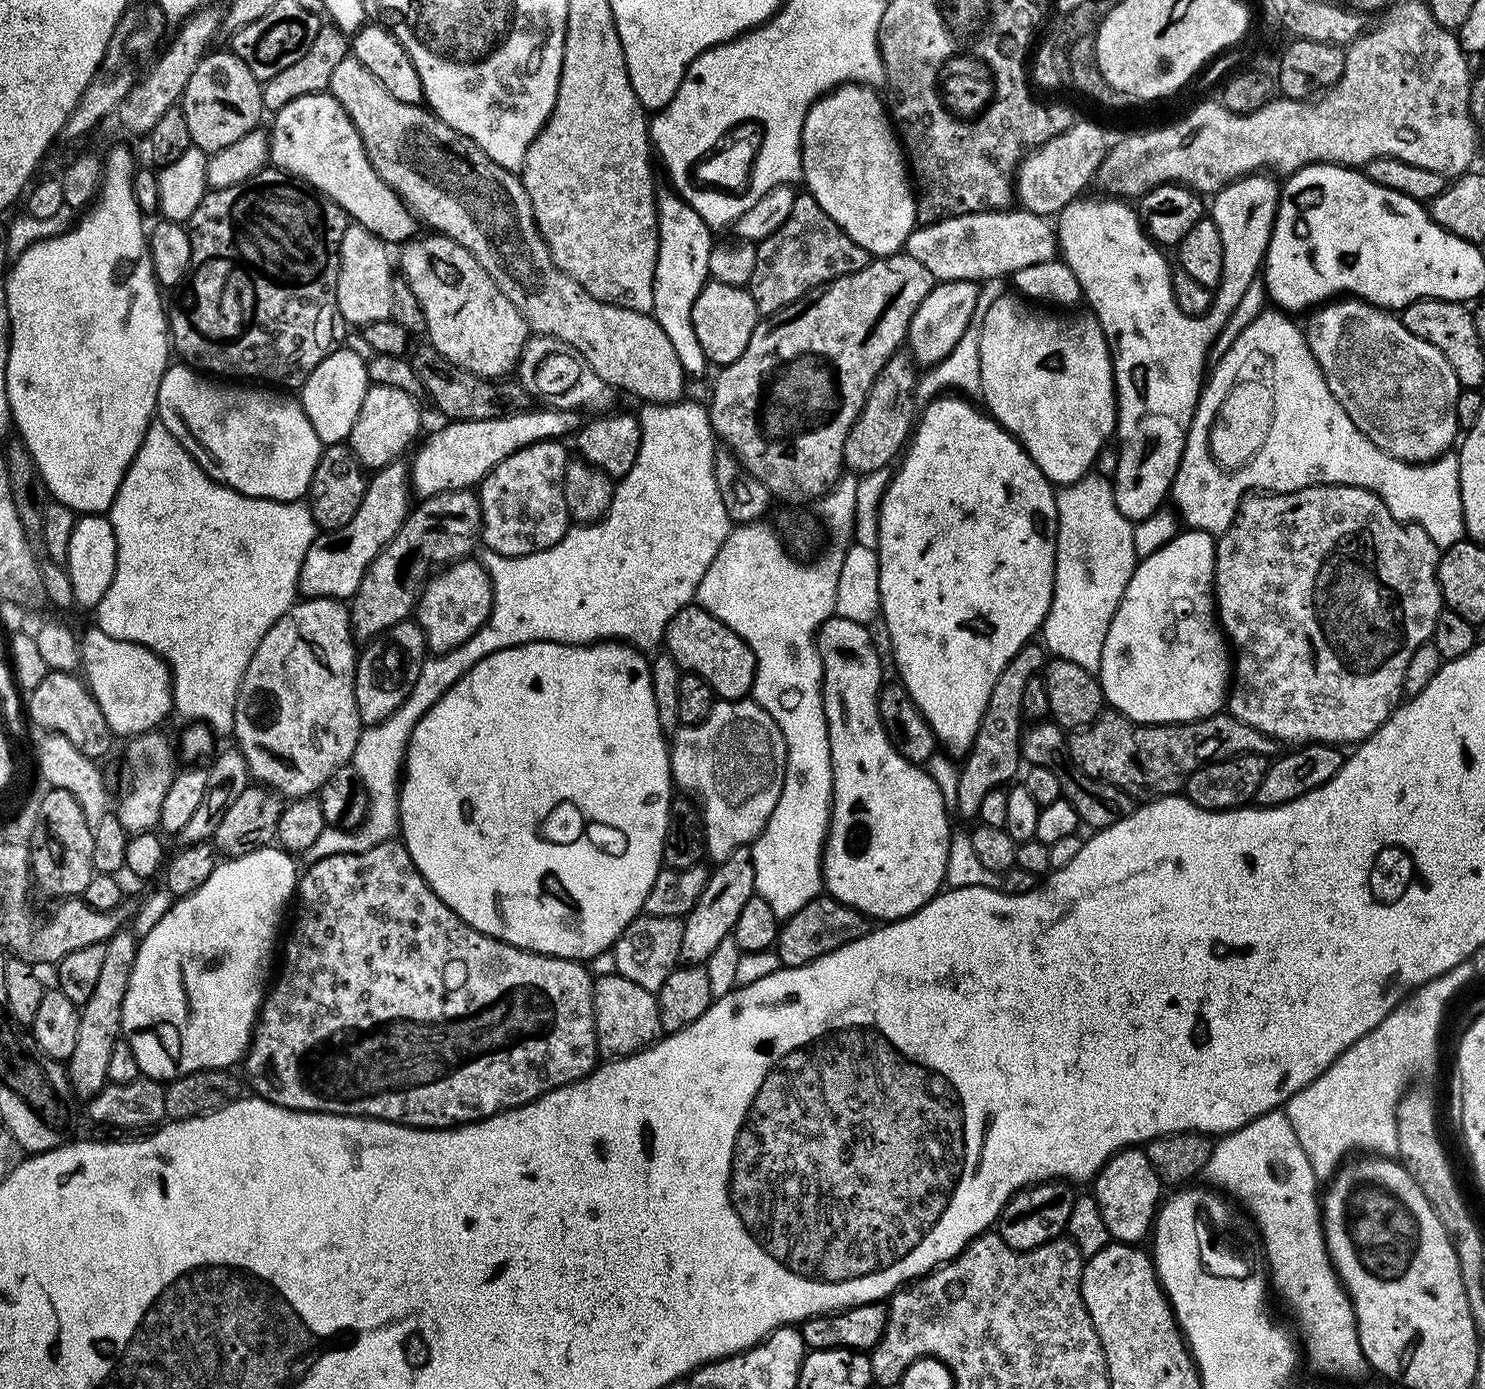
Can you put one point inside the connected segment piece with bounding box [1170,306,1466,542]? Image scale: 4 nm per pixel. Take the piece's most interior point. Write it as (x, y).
(1310, 440)

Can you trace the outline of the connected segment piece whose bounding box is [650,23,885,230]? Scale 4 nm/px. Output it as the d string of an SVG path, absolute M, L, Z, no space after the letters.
M776 23L770 28L762 24L758 28L752 28L750 31L742 33L735 40L708 48L701 56L694 58L694 62L686 70L686 74L674 94L674 98L670 98L668 105L661 108L650 120L652 147L659 163L660 160L664 163L664 168L668 171L669 178L672 179L673 185L671 184L671 187L676 195L683 198L694 210L698 210L698 214L713 230L724 228L727 224L728 227L735 225L736 219L742 214L746 214L746 210L750 210L750 206L754 206L754 202L758 202L758 198L762 198L762 194L774 190L774 186L779 184L792 186L797 183L795 180L801 179L800 139L802 138L802 126L808 108L814 101L819 100L824 93L832 91L833 88L839 88L841 84L880 86L885 83L884 63L880 57L878 42L836 42L836 38L830 38L828 42L826 42L826 38L824 40L800 40L800 48L776 48L774 46L774 50L768 54L774 40L776 40Z

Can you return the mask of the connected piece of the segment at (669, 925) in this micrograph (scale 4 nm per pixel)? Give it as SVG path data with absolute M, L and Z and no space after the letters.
M641 914L622 930L622 934L616 939L614 951L616 953L616 973L622 978L630 978L642 990L650 990L655 994L670 978L670 974L681 963L680 951L682 950L683 919L679 916L674 918L662 918Z

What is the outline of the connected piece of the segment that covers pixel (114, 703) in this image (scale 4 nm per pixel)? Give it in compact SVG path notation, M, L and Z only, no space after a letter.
M90 626L84 634L81 633L79 650L82 670L86 683L92 691L92 696L99 704L107 725L115 737L131 738L144 732L157 729L168 712L172 712L172 673L168 664L156 652L138 643L128 643L125 640L112 639L101 628Z

